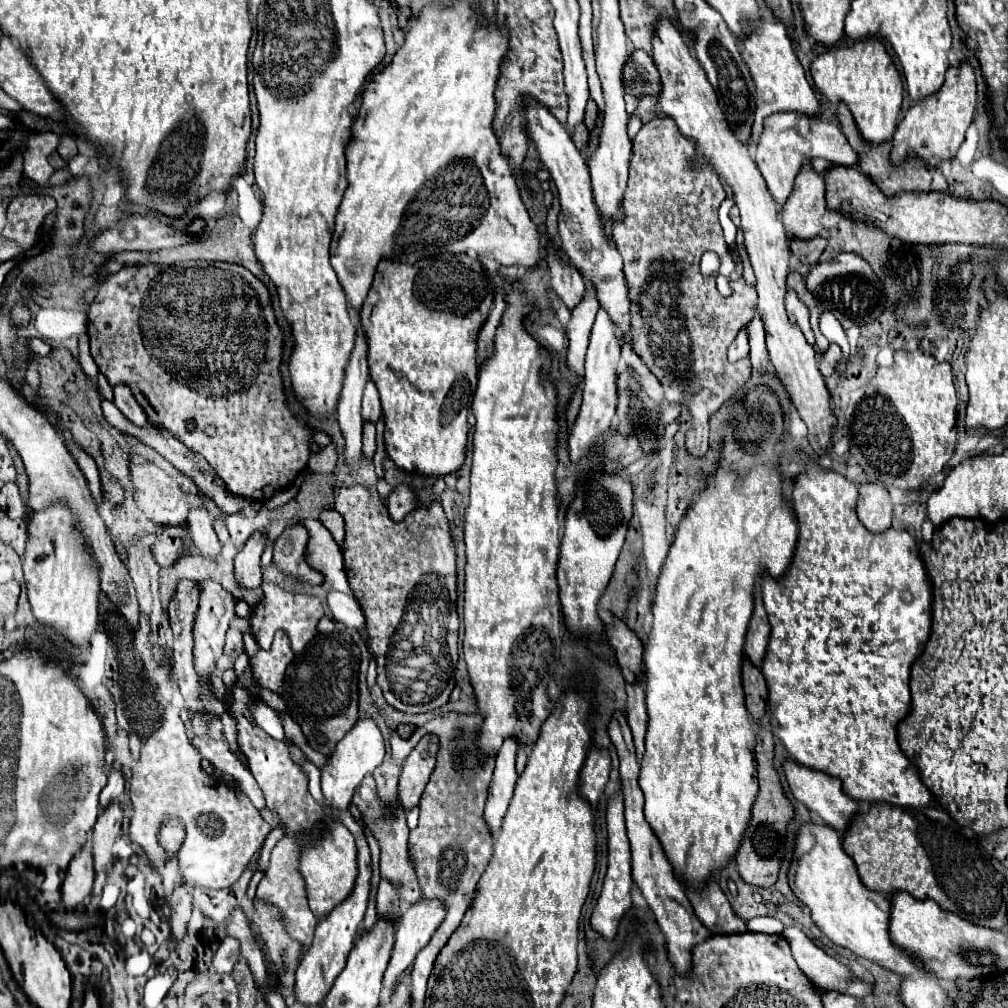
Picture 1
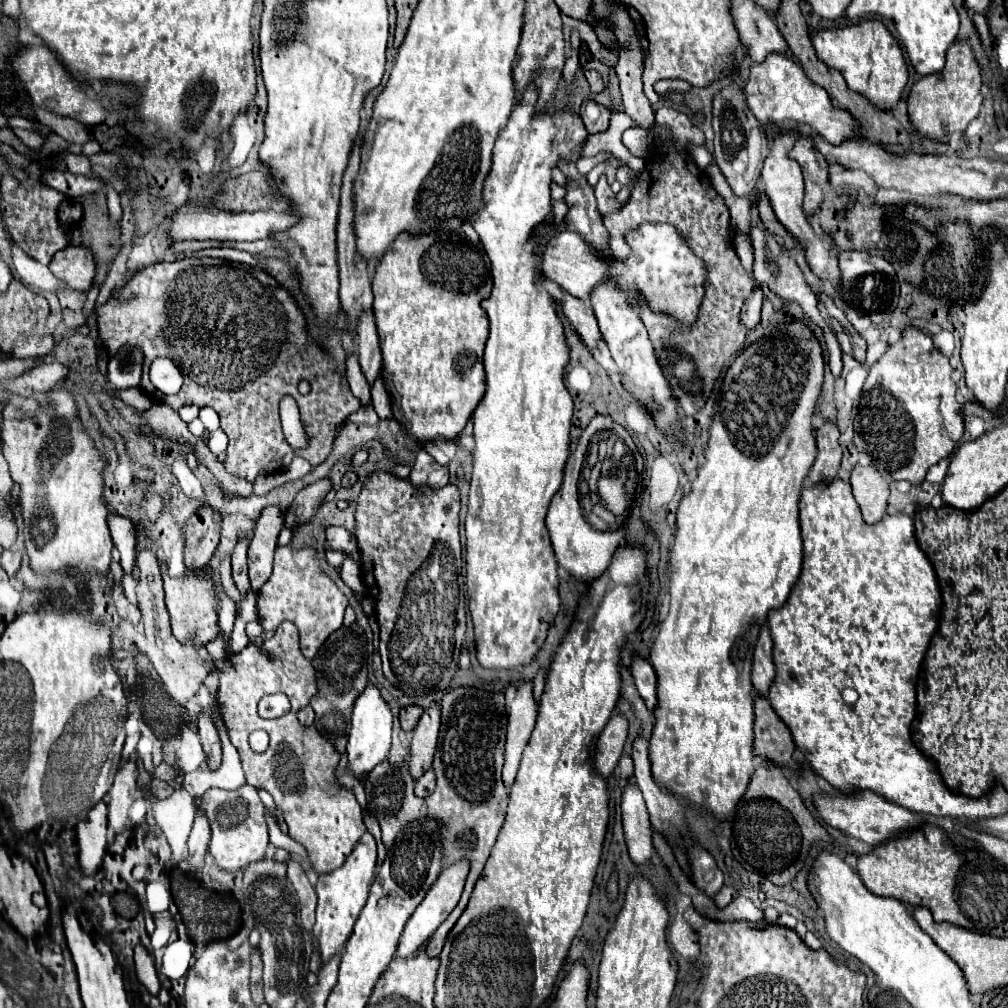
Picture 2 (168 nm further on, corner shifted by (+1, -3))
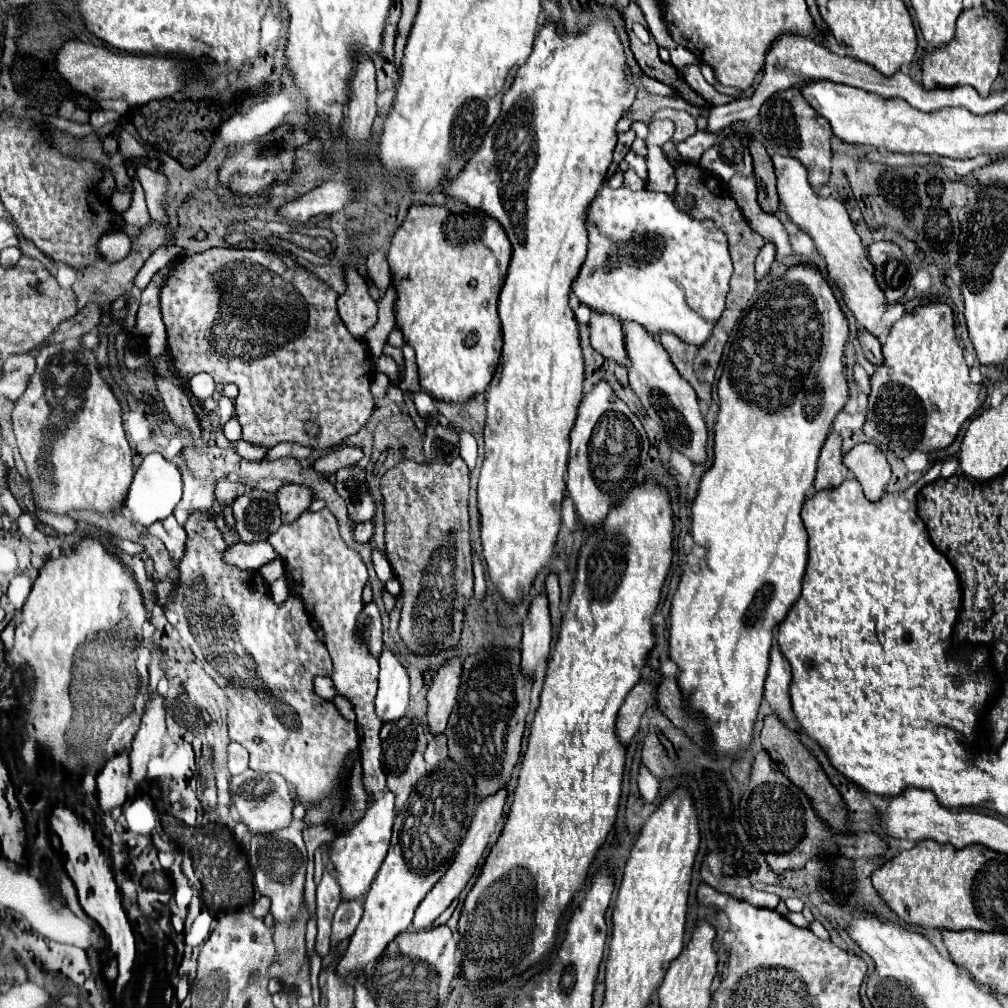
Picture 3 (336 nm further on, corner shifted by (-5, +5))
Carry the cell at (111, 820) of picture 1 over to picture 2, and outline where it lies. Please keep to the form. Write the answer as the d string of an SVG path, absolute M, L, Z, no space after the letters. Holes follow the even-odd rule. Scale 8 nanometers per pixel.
M136 758L124 764L106 798L108 804L108 830L110 836L118 836L128 826L128 808L132 806L132 794L136 792Z

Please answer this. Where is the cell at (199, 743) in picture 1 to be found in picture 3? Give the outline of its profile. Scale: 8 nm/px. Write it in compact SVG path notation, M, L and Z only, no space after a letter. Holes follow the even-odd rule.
M386 788L384 796L376 798L366 814L362 816L362 820L346 834L346 836L338 836L334 842L332 842L332 848L328 852L330 860L334 862L336 866L336 876L338 876L338 882L342 886L342 898L344 900L352 900L352 898L360 898L366 894L368 886L372 884L386 852L388 852L388 846L390 846L390 834L392 834L392 824L394 824L394 794Z

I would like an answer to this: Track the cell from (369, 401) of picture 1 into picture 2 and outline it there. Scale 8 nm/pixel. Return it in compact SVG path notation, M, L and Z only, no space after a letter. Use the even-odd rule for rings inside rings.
M372 310L364 314L360 320L360 344L358 344L358 360L364 372L364 378L370 386L374 386L376 378L380 376L380 342L376 336L376 324L372 320Z

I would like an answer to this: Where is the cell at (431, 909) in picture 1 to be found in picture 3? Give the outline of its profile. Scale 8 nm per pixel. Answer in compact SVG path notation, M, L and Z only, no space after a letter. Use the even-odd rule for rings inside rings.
M500 788L498 792L486 796L486 798L482 798L482 802L478 802L474 820L472 820L472 824L470 824L470 828L468 828L468 834L466 834L464 842L460 844L460 850L458 850L454 862L452 862L450 868L444 872L444 876L432 886L432 890L426 894L426 898L418 904L416 914L414 914L414 920L412 920L412 928L414 928L414 930L424 930L424 928L428 928L428 926L450 906L450 902L460 896L460 892L464 890L464 886L468 884L470 876L474 874L476 866L478 866L480 860L482 860L482 854L484 854L484 850L486 850L486 846L488 846L488 840L490 840L490 834L494 832L496 822L498 822L498 818L502 816L506 798L508 798L508 788Z

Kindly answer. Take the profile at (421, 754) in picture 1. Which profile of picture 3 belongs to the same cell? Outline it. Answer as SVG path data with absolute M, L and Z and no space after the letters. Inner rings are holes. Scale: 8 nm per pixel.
M454 656L448 662L444 662L430 684L428 690L428 726L430 732L440 734L446 728L448 716L456 704L458 686L462 676L462 658Z

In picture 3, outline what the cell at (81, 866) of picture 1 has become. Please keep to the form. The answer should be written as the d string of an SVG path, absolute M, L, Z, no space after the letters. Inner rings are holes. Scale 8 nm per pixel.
M130 748L116 752L98 772L98 802L104 812L114 812L128 798Z

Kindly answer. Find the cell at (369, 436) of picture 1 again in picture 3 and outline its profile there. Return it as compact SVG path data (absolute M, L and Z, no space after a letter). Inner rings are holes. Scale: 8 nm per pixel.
M344 266L344 278L346 294L338 298L338 312L352 336L364 338L378 320L378 304L370 298L364 278L352 266Z

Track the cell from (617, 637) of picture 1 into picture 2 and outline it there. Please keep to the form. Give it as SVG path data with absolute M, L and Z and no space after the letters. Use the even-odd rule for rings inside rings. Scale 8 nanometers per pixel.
M638 654L632 656L632 666L630 666L634 684L640 692L640 696L644 698L648 710L654 710L656 706L656 674L652 670L652 666Z

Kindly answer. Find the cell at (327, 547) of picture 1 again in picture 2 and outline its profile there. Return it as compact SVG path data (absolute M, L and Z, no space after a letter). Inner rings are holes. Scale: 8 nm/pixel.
M328 526L326 528L326 548L336 550L336 552L356 554L356 538L346 528Z

